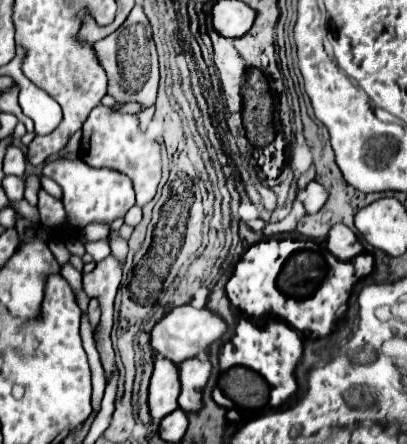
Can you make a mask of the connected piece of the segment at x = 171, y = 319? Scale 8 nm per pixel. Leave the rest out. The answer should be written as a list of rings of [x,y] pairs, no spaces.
[[[185,304],[185,306],[173,308],[169,314],[165,314],[161,318],[161,322],[157,322],[157,326],[151,332],[151,346],[153,346],[155,354],[163,354],[169,360],[173,360],[175,364],[181,364],[183,360],[203,354],[225,332],[227,332],[227,322],[219,314],[215,314],[209,308],[197,310],[191,304]]]

